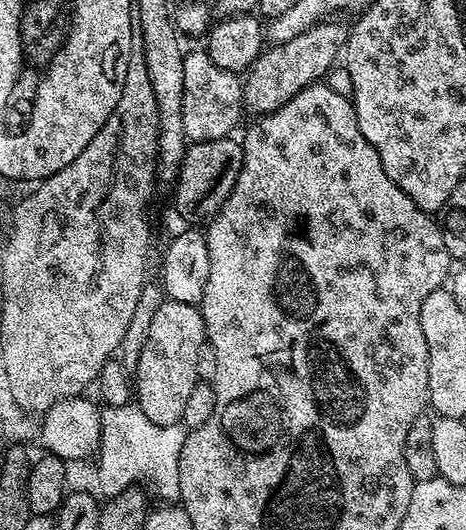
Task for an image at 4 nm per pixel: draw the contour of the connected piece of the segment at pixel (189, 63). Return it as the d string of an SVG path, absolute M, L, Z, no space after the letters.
M199 48L184 53L185 88L181 96L182 123L185 124L185 136L188 143L205 140L221 140L232 133L231 129L245 114L243 104L243 82L240 75L219 68L209 60L206 49Z

